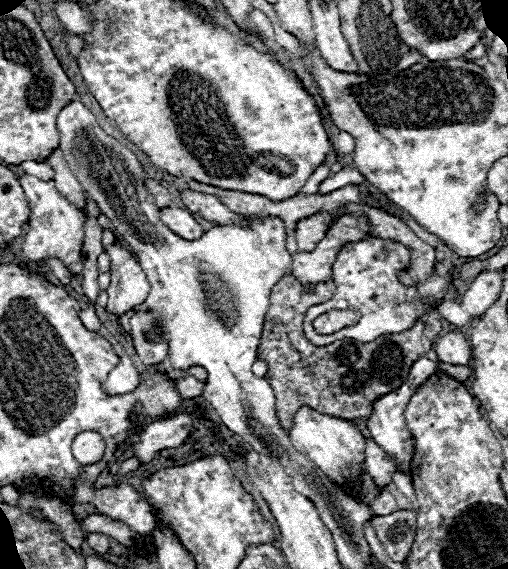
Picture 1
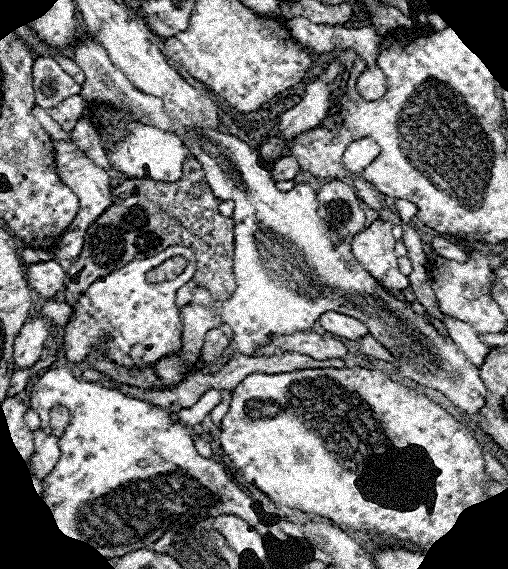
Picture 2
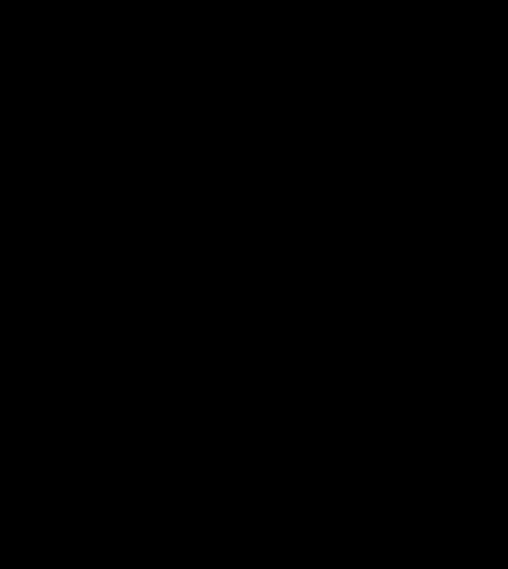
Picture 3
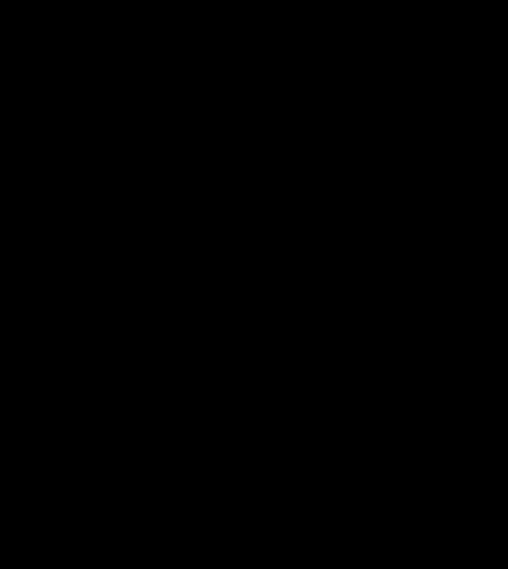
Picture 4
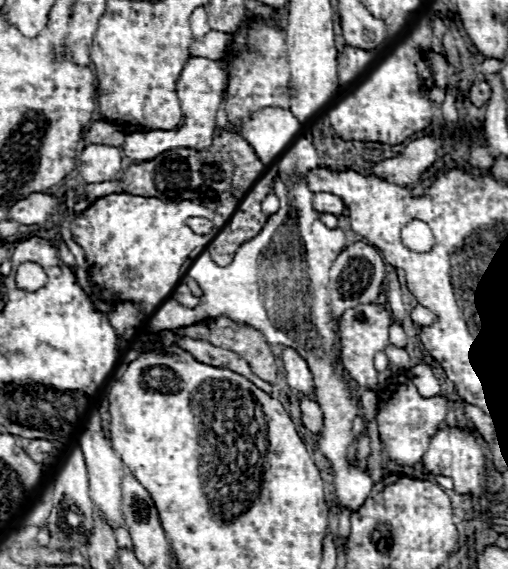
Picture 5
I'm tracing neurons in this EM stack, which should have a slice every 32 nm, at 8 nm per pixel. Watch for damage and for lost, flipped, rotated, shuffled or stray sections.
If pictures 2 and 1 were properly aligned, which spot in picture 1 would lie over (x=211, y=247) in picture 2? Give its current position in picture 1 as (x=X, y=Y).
(x=285, y=332)

